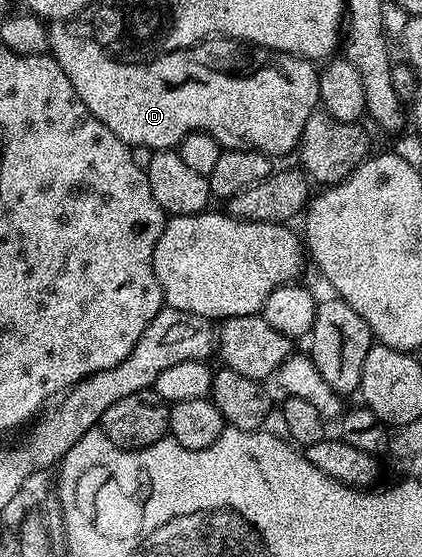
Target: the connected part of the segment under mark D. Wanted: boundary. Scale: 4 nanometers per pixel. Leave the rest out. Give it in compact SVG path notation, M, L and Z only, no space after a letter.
M77 19L51 20L48 25L48 39L50 40L49 56L53 57L56 63L60 63L60 71L64 71L64 75L68 75L68 83L72 83L78 100L84 103L84 107L88 107L88 111L92 111L92 115L96 115L96 119L100 119L100 123L104 123L104 127L108 127L108 131L112 131L129 146L143 145L153 150L174 149L178 142L184 139L184 135L207 133L212 135L212 139L216 139L222 144L223 149L258 149L261 153L277 159L281 153L293 154L297 150L298 143L302 140L304 123L308 123L308 119L320 105L318 100L320 95L319 70L316 68L315 62L307 61L305 57L296 57L292 53L275 53L272 49L263 49L249 43L239 43L234 39L207 39L199 44L191 45L188 49L177 49L174 53L168 54L166 61L146 65L146 69L130 69L126 65L113 65L111 61L106 61L106 57L102 57L102 53L98 53L94 41L89 41L85 27Z

